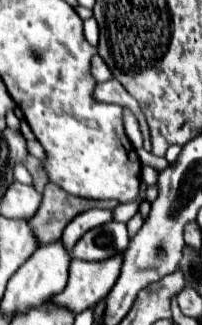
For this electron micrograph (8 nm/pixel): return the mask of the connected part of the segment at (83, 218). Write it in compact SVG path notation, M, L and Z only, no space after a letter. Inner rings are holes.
M97 208L87 210L87 212L75 216L75 218L67 224L67 228L63 230L63 236L61 236L61 242L63 242L63 248L67 250L67 254L71 254L75 242L79 242L79 238L81 238L87 230L91 230L91 228L95 228L95 226L101 226L101 224L105 224L105 222L111 222L111 220L113 220L111 210L97 210Z

